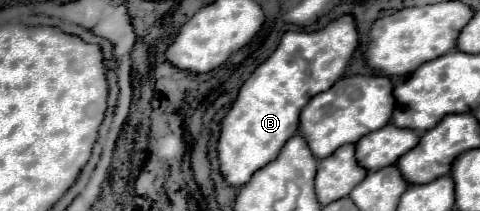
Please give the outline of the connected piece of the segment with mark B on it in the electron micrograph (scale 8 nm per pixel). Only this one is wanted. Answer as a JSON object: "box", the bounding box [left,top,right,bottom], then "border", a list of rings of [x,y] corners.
{"box":[217,16,357,188],"border":[[[341,16],[329,22],[319,32],[287,32],[281,38],[277,50],[263,64],[259,64],[255,72],[243,82],[243,86],[239,88],[239,96],[235,98],[233,106],[221,120],[217,154],[219,154],[219,172],[225,184],[229,184],[231,188],[241,188],[249,184],[251,176],[279,154],[283,144],[297,132],[301,108],[315,94],[329,90],[343,76],[355,48],[357,48],[357,28],[351,16]]]}

